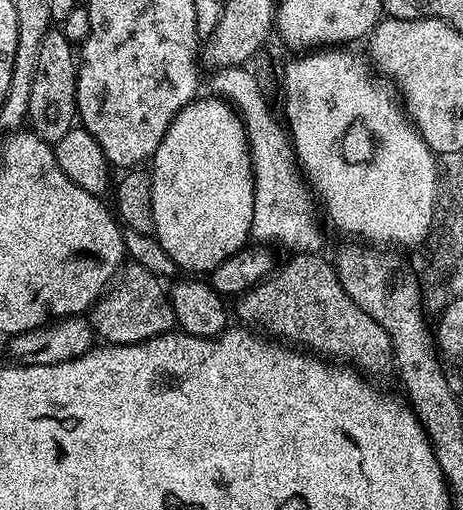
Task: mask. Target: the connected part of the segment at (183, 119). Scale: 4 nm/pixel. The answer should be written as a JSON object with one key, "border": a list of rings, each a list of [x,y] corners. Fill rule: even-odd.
{"border":[[[199,98],[192,101],[168,126],[152,161],[153,235],[170,255],[174,264],[187,268],[190,274],[209,274],[237,252],[243,251],[250,240],[254,175],[250,152],[246,149],[244,126],[231,104],[221,98]]]}

